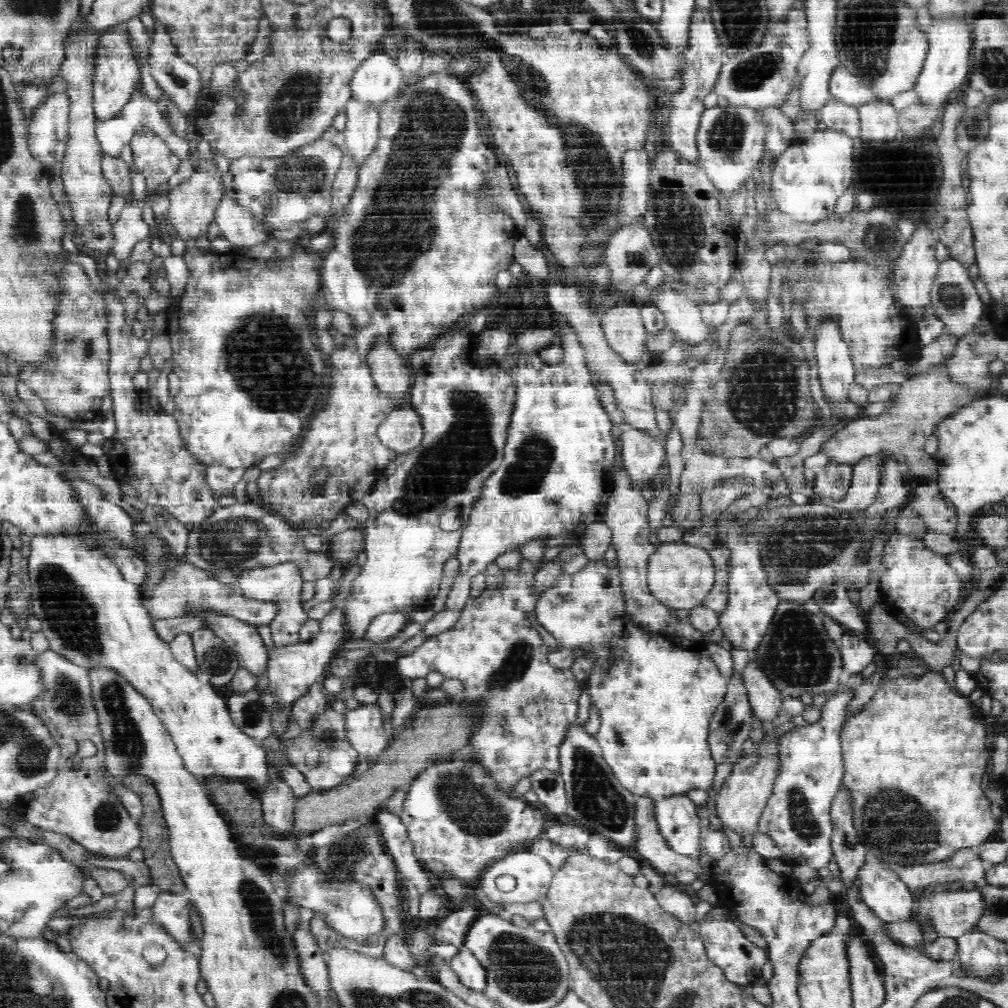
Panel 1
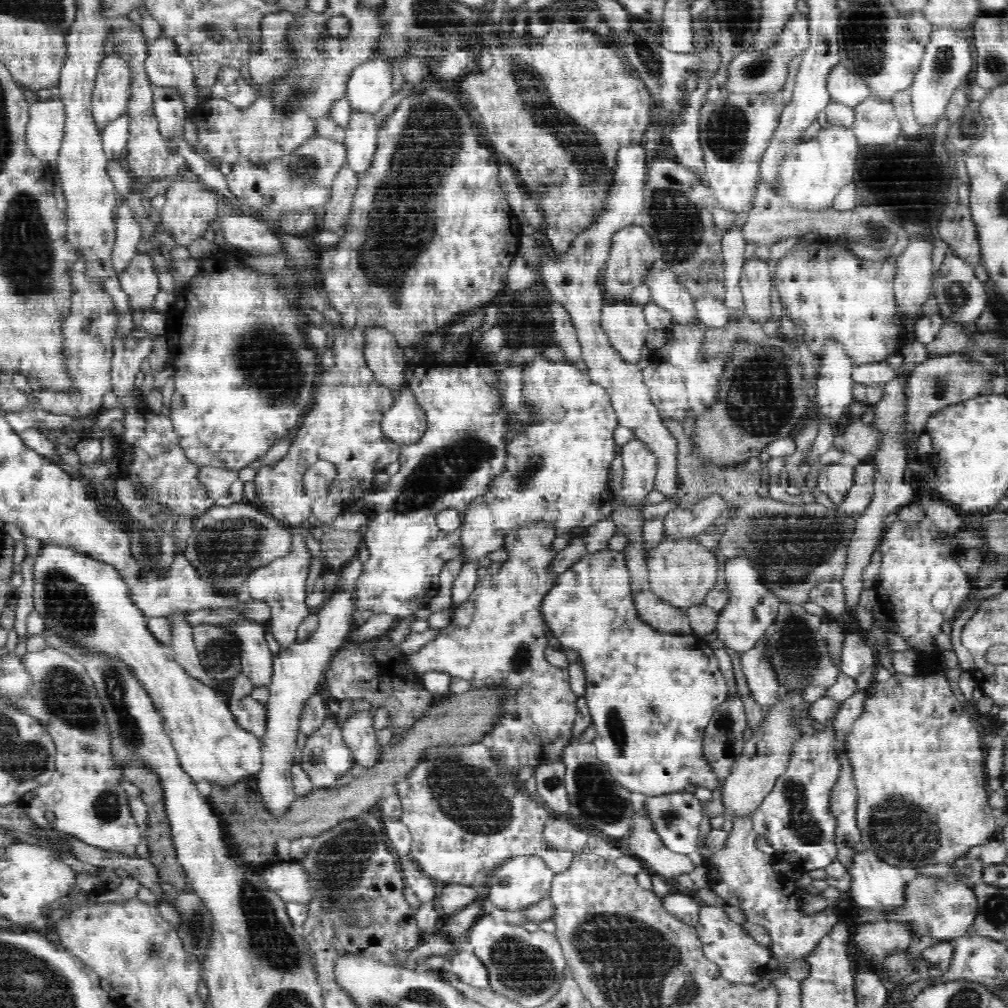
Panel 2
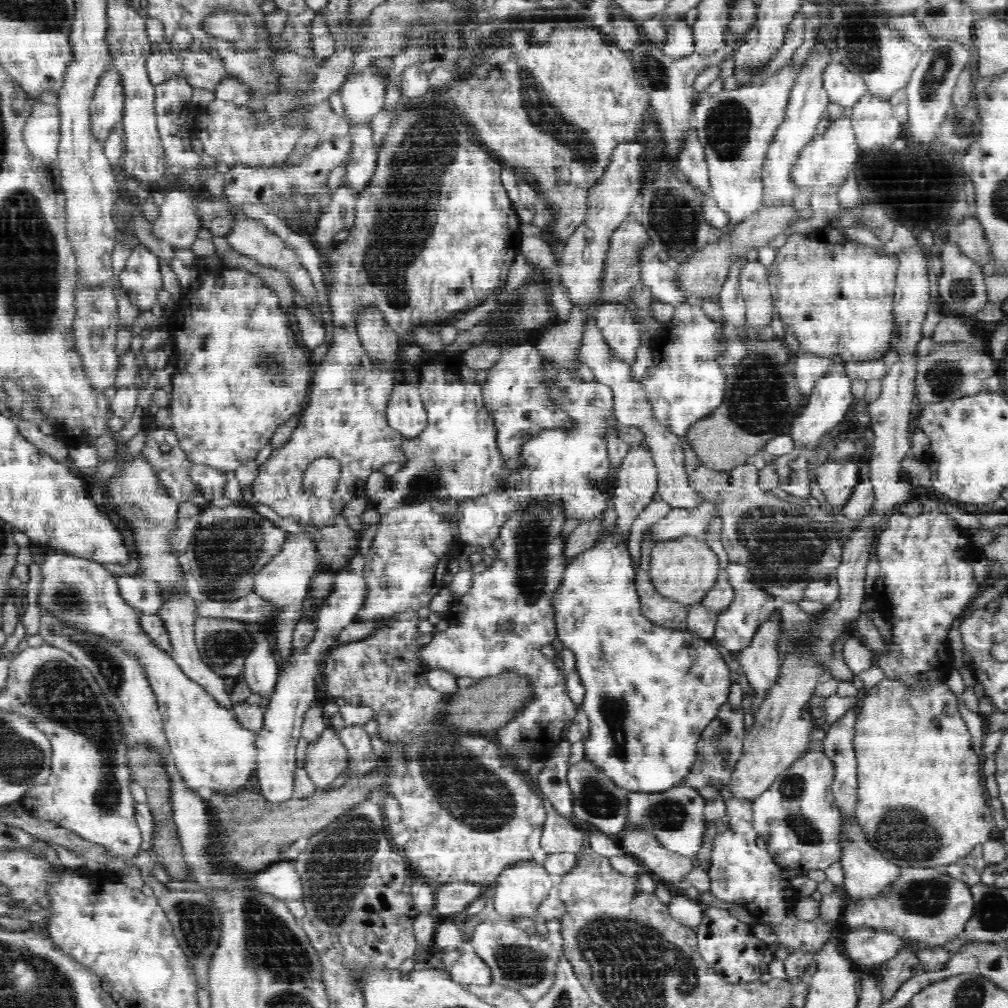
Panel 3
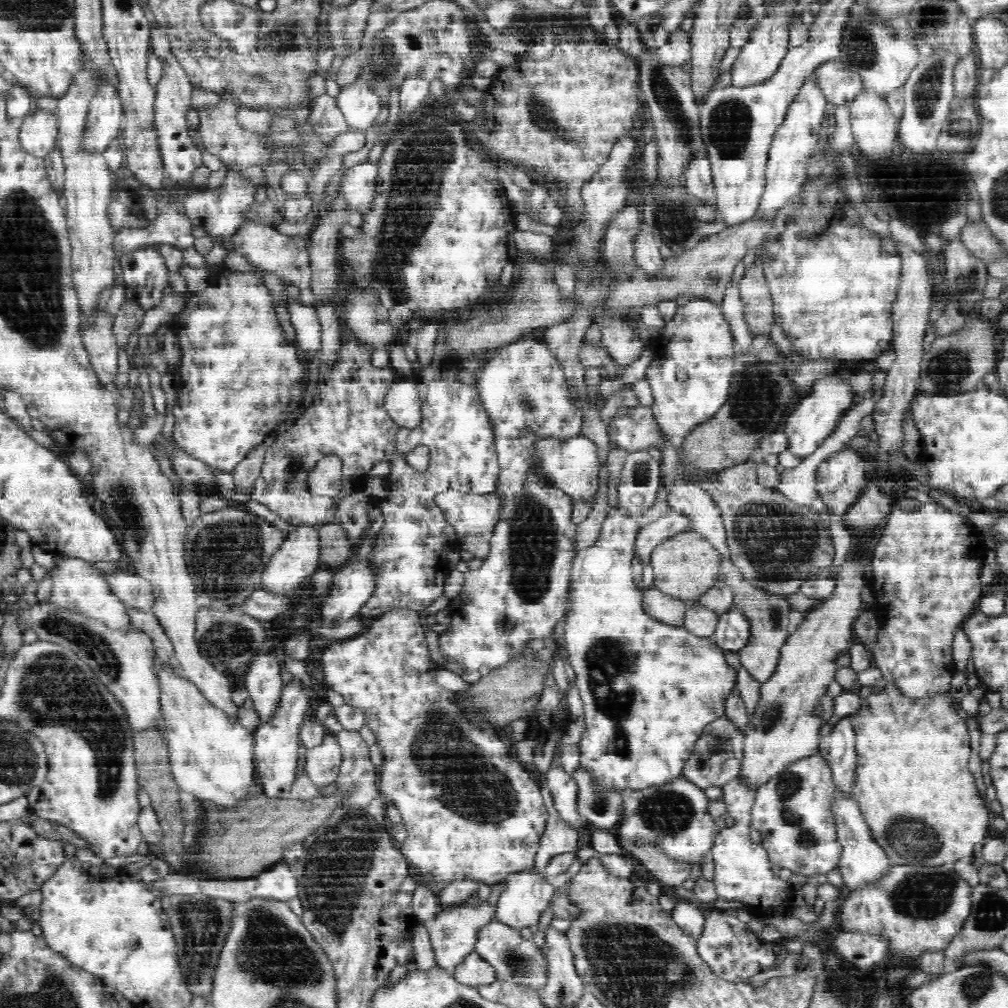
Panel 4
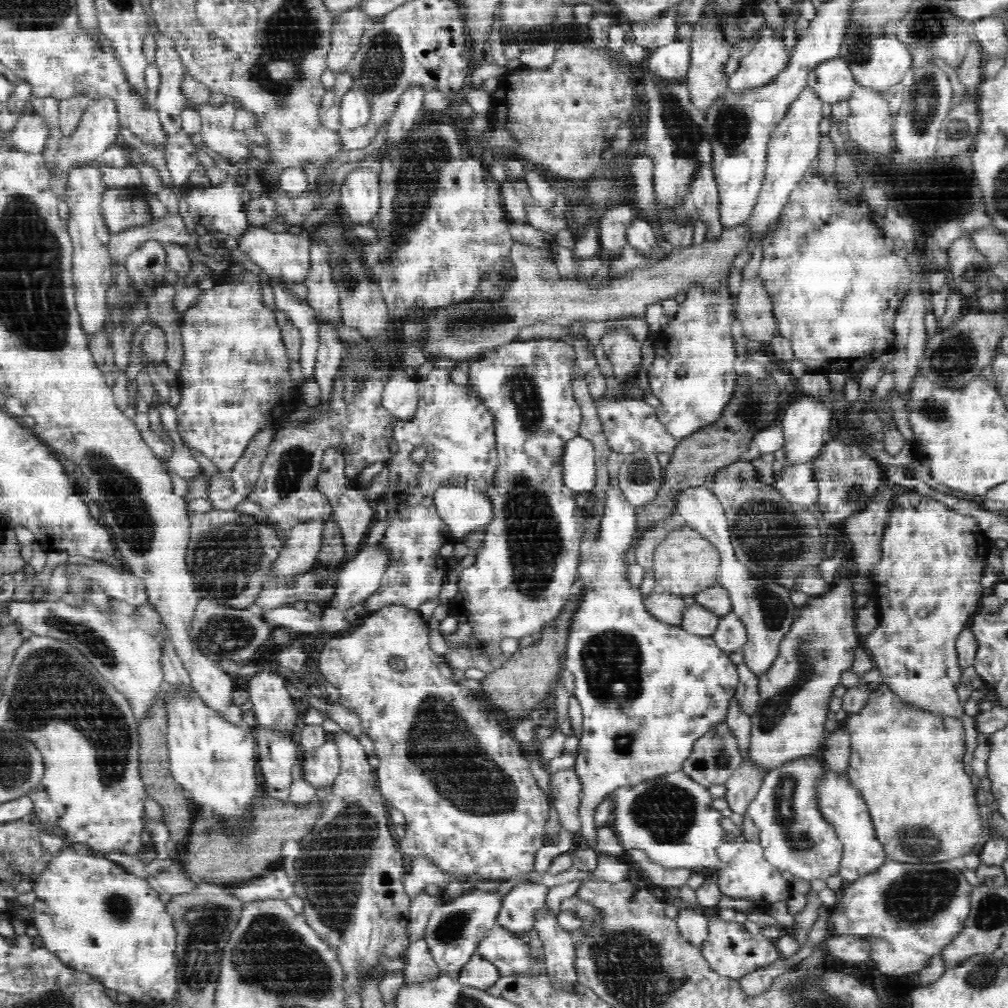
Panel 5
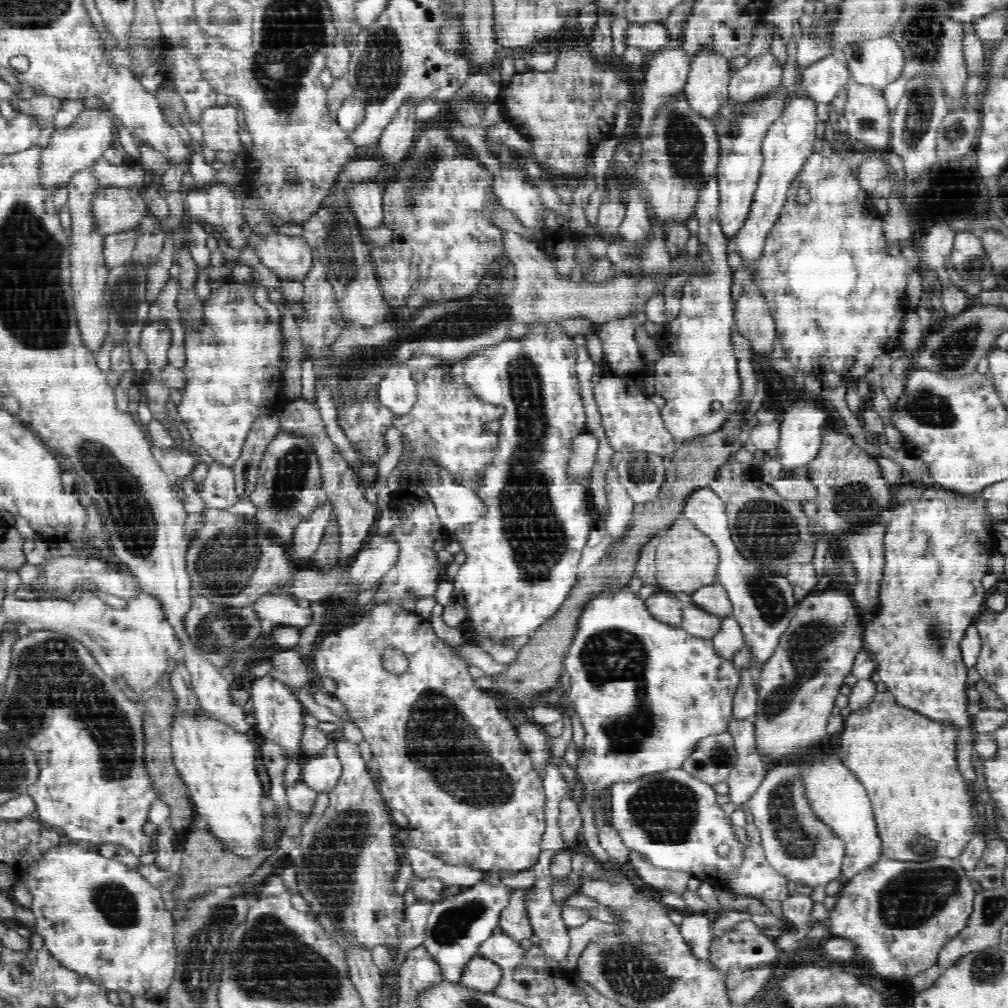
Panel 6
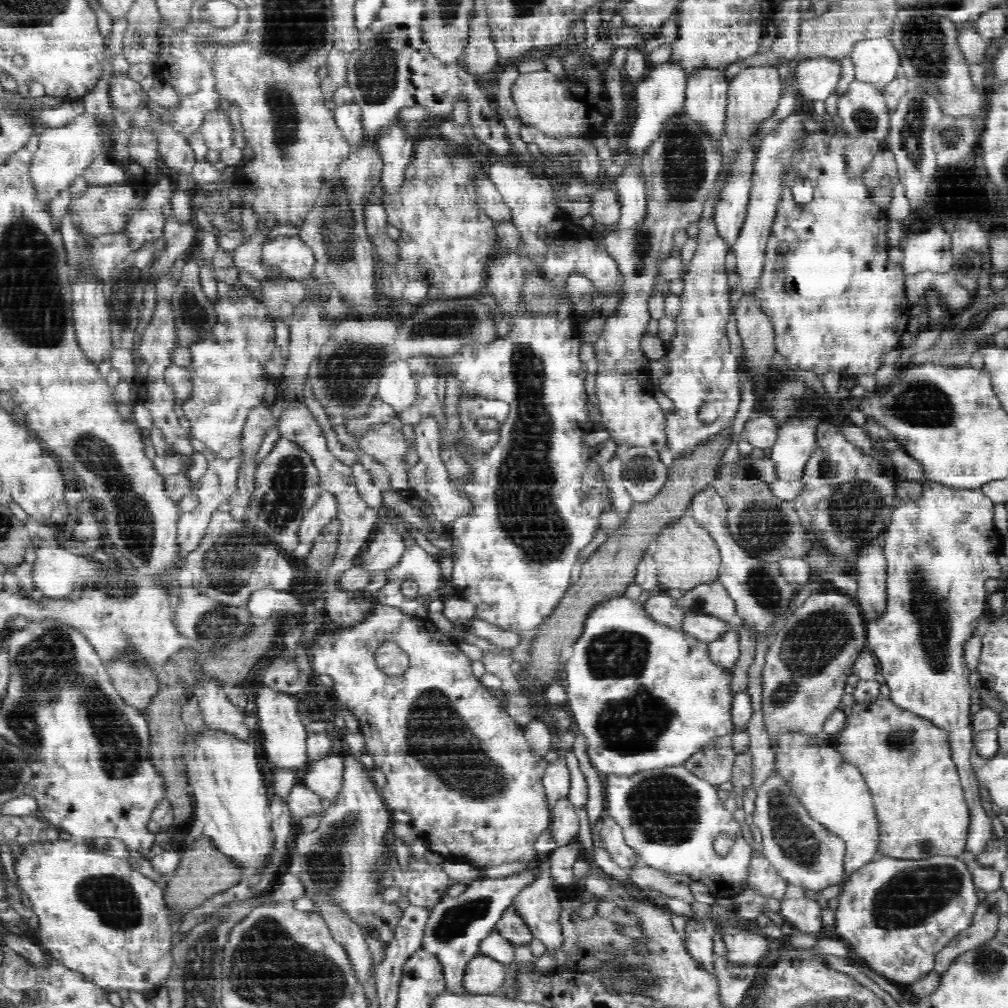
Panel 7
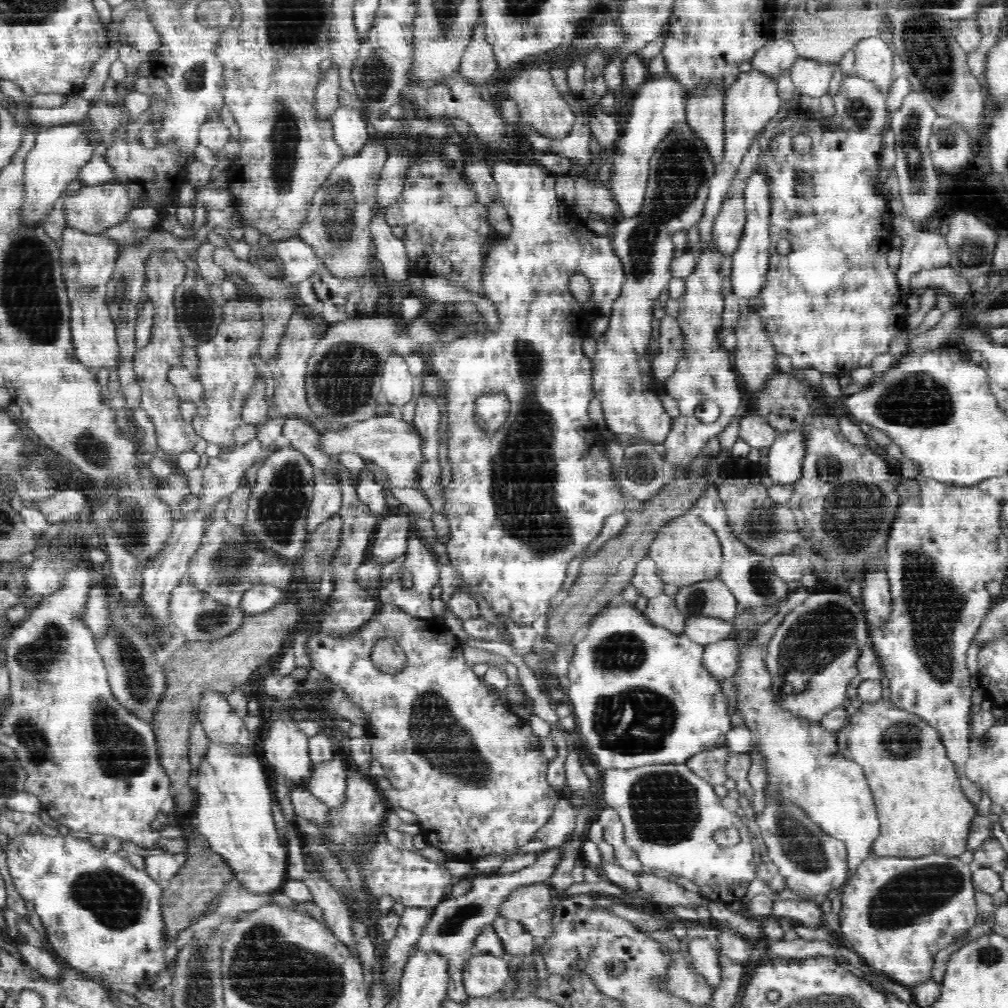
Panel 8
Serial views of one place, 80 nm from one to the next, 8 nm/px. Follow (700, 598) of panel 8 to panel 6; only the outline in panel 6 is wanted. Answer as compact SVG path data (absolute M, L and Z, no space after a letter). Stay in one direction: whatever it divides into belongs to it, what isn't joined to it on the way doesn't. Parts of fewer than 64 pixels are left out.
M718 581L697 588L690 595L692 601L689 604L720 617L722 621L733 614L733 604L727 590Z

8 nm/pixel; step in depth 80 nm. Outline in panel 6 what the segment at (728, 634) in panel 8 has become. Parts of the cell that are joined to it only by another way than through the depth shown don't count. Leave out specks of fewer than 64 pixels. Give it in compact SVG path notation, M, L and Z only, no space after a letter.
M689 604L683 609L680 628L694 637L712 640L722 630L722 624L720 617Z

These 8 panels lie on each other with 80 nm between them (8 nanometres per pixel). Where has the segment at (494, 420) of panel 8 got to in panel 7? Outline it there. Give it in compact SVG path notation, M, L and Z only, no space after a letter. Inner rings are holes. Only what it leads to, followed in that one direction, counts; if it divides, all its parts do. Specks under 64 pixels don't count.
M472 395L469 399L458 403L459 418L461 419L460 436L466 436L477 448L488 450L496 444L499 430L508 418L510 404L499 398ZM480 418L494 418L499 424L496 430L483 430L478 425Z

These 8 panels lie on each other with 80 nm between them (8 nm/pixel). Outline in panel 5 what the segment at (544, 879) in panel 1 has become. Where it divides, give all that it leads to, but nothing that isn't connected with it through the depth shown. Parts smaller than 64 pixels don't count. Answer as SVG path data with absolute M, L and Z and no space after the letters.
M520 882L503 898L497 924L521 938L534 928L534 910L542 906L549 888L543 884Z

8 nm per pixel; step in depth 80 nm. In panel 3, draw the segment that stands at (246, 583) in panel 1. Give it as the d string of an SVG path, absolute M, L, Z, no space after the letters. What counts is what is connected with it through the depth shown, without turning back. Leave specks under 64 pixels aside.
M310 527L305 532L298 532L287 536L283 542L280 552L274 556L270 562L255 576L253 590L261 594L268 600L276 603L279 608L276 614L277 622L277 649L284 660L293 658L293 650L290 646L294 631L294 626L302 616L302 603L308 594L312 577L316 575L320 564L318 546L314 541L314 531Z

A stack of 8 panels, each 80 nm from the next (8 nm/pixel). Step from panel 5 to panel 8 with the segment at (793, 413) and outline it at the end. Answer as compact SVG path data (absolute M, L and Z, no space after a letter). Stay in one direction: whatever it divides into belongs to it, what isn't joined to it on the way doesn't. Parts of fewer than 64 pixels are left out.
M800 431L788 433L775 438L769 446L767 474L774 486L793 486L800 478L802 460L804 458L804 443L800 440Z

